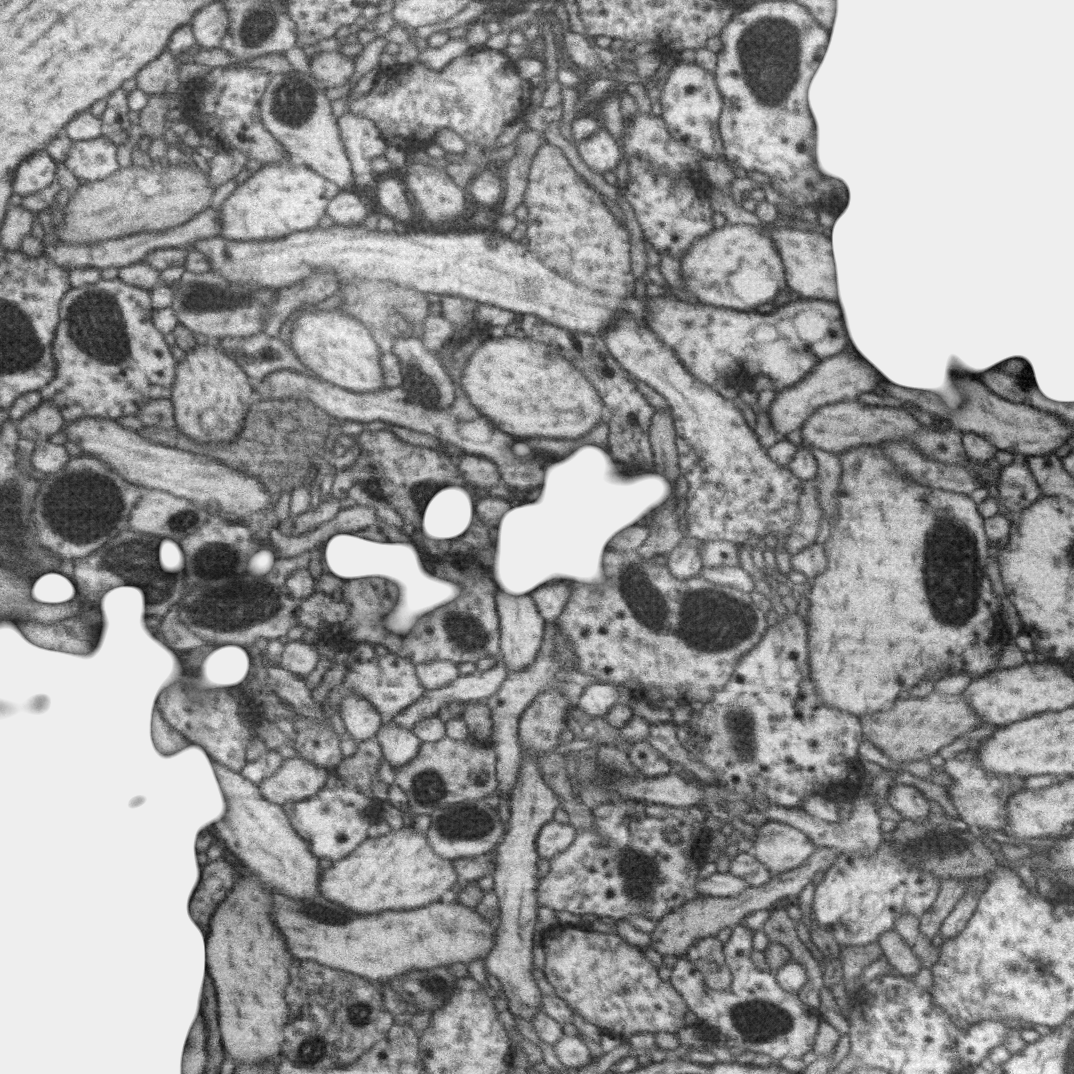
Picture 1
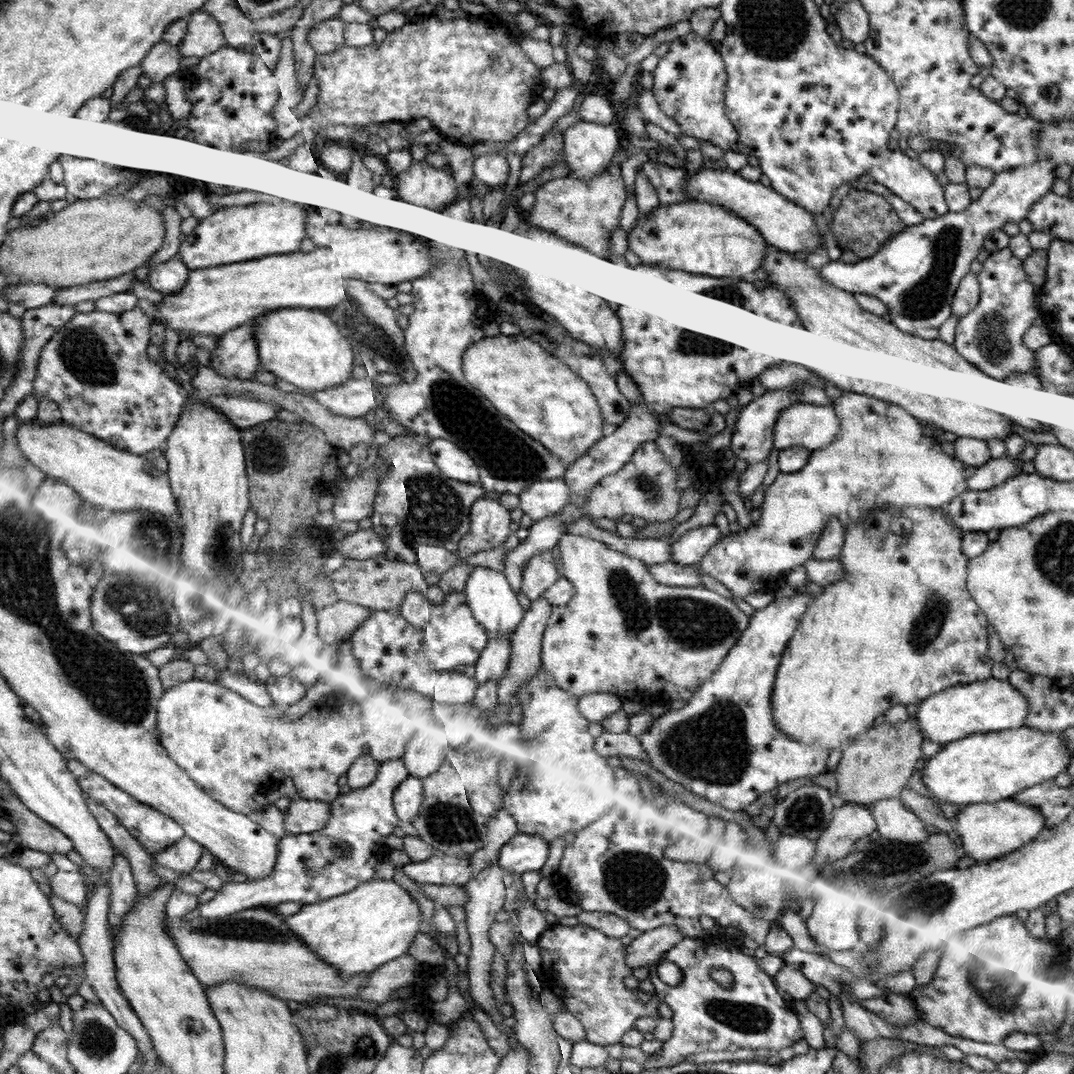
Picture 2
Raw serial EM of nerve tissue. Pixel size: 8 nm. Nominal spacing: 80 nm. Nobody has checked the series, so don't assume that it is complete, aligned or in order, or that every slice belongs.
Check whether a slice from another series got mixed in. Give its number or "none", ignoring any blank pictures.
none

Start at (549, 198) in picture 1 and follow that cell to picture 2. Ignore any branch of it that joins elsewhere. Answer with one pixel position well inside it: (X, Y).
(586, 212)

